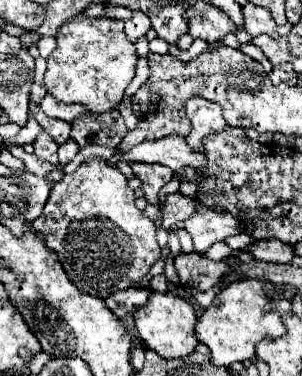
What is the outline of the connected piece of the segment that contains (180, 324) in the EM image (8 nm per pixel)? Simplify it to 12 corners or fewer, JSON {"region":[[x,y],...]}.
{"region":[[151,292],[133,312],[141,342],[163,358],[195,350],[195,310]]}

